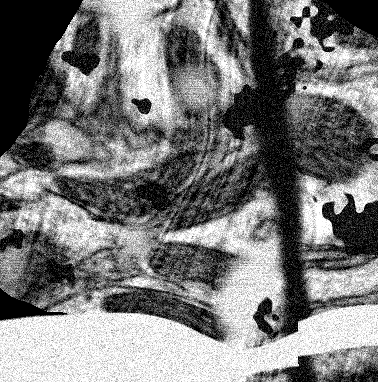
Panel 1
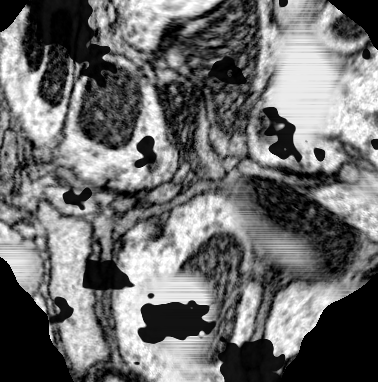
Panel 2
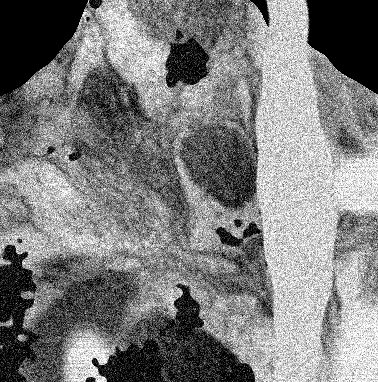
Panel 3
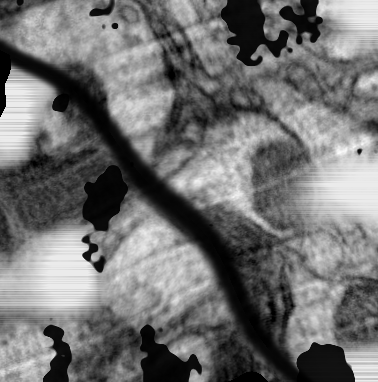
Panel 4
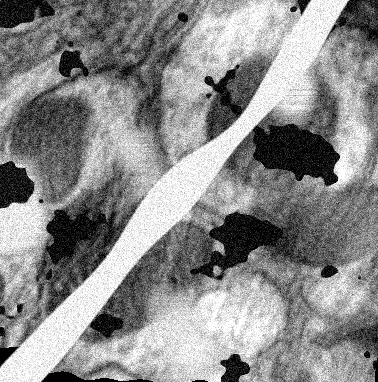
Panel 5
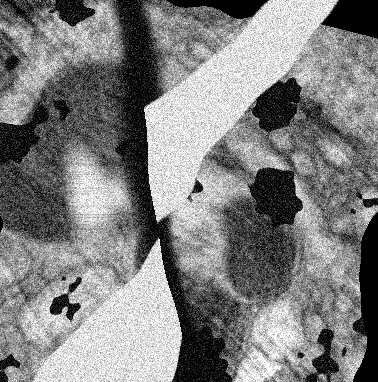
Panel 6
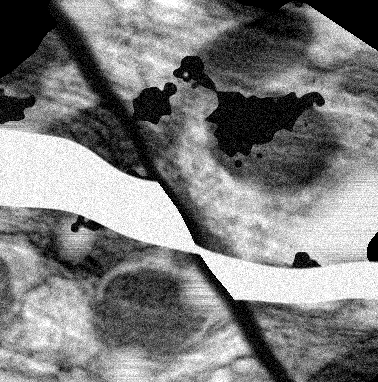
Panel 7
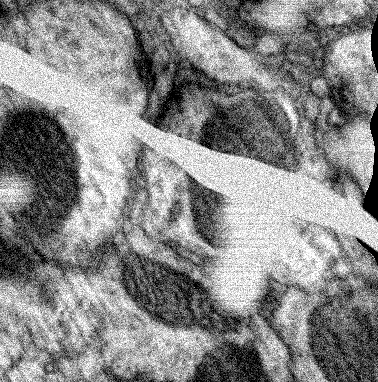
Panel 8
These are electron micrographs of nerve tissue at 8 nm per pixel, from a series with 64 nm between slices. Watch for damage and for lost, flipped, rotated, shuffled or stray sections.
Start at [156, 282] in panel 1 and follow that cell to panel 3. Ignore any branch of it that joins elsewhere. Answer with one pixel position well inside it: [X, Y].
[242, 94]

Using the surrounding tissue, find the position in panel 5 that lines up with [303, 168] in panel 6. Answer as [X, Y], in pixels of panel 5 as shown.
[46, 46]

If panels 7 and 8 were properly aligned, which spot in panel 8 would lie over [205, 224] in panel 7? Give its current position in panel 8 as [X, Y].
[133, 165]

